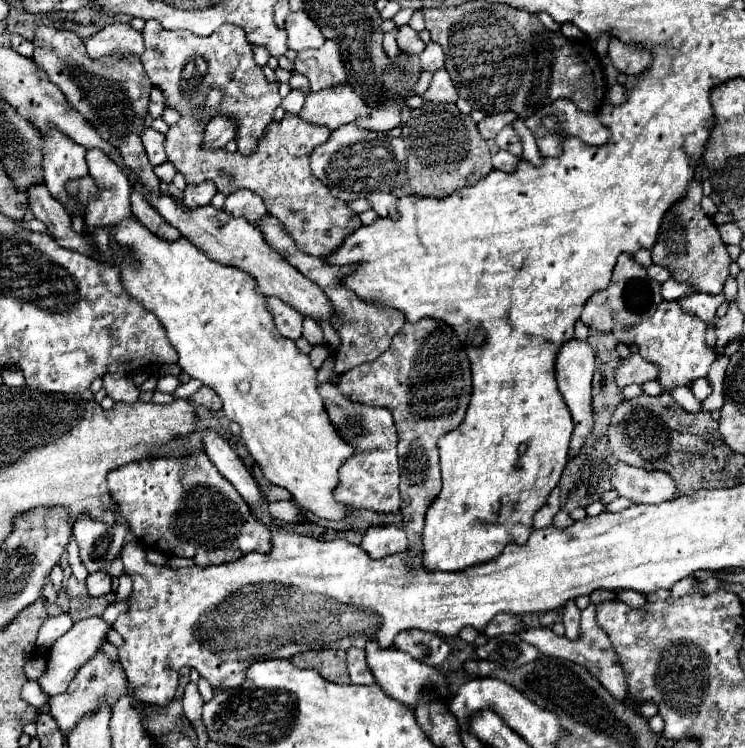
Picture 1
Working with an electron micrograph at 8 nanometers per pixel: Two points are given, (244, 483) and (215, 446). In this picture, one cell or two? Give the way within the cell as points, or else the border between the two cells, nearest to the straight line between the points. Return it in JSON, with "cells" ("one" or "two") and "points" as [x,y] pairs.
{"cells":"one","points":[[228,466]]}

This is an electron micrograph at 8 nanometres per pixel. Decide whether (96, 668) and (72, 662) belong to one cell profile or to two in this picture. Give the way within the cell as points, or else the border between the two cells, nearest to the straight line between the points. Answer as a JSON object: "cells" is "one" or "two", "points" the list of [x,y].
{"cells":"two","points":[[49,699],[66,692],[72,680],[80,671],[80,668],[97,655],[99,651],[102,651]]}

